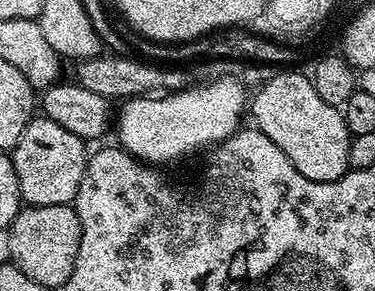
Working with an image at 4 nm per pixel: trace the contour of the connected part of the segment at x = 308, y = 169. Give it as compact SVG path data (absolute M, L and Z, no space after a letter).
M307 73L274 75L253 98L251 95L250 114L256 117L255 129L270 136L270 140L290 156L290 164L294 164L302 176L333 182L349 169L350 135L343 113L314 92L314 84Z

